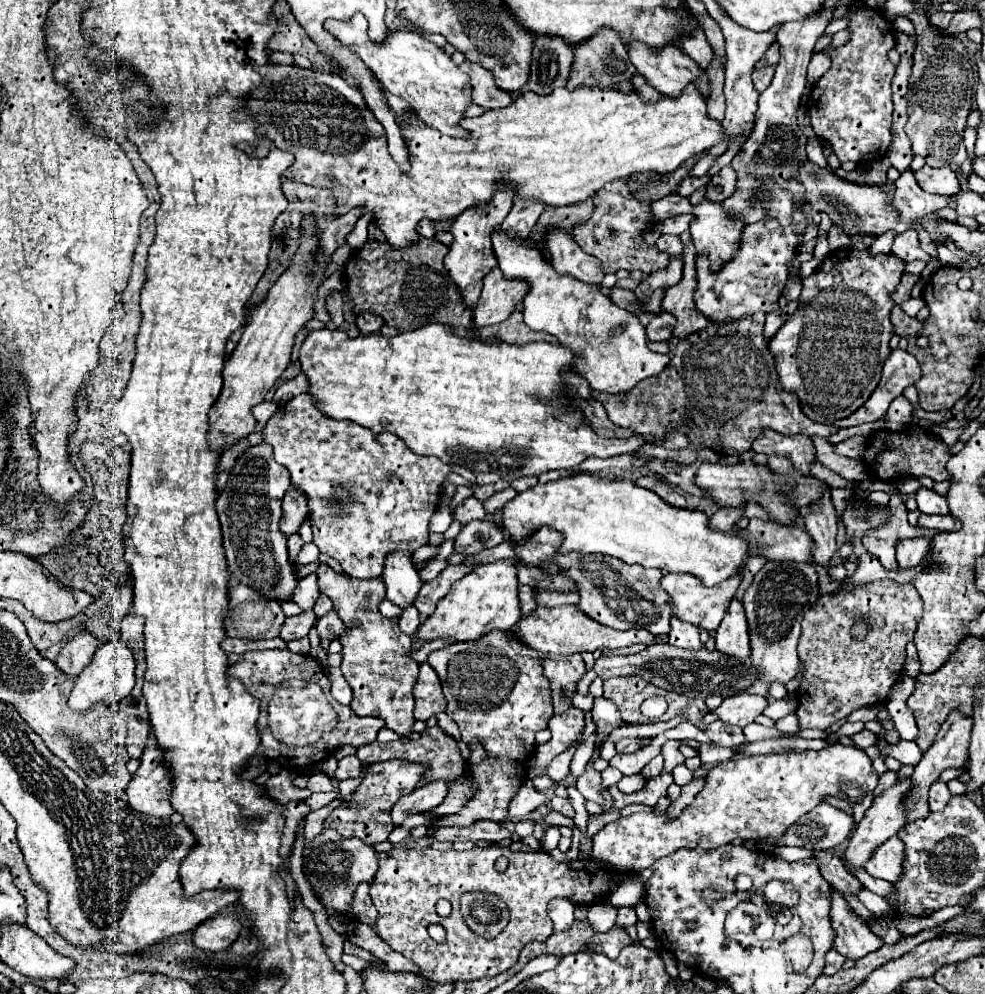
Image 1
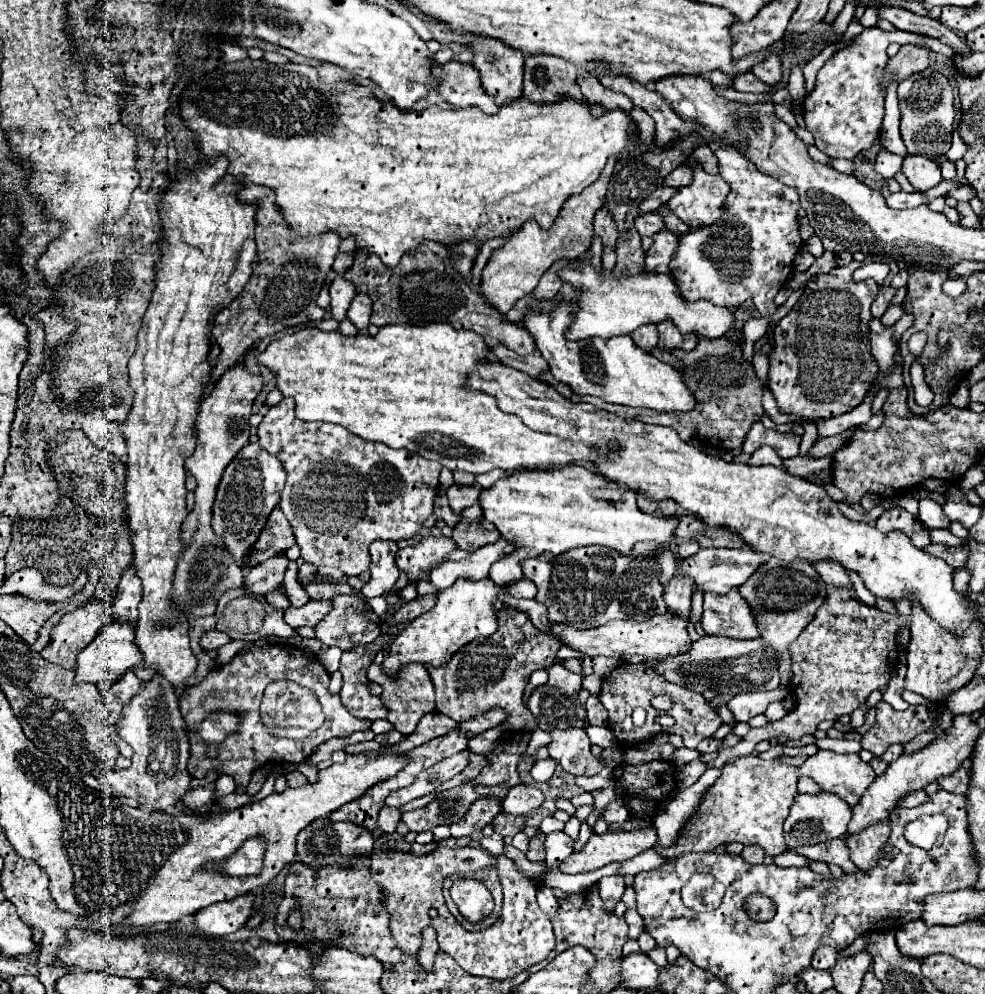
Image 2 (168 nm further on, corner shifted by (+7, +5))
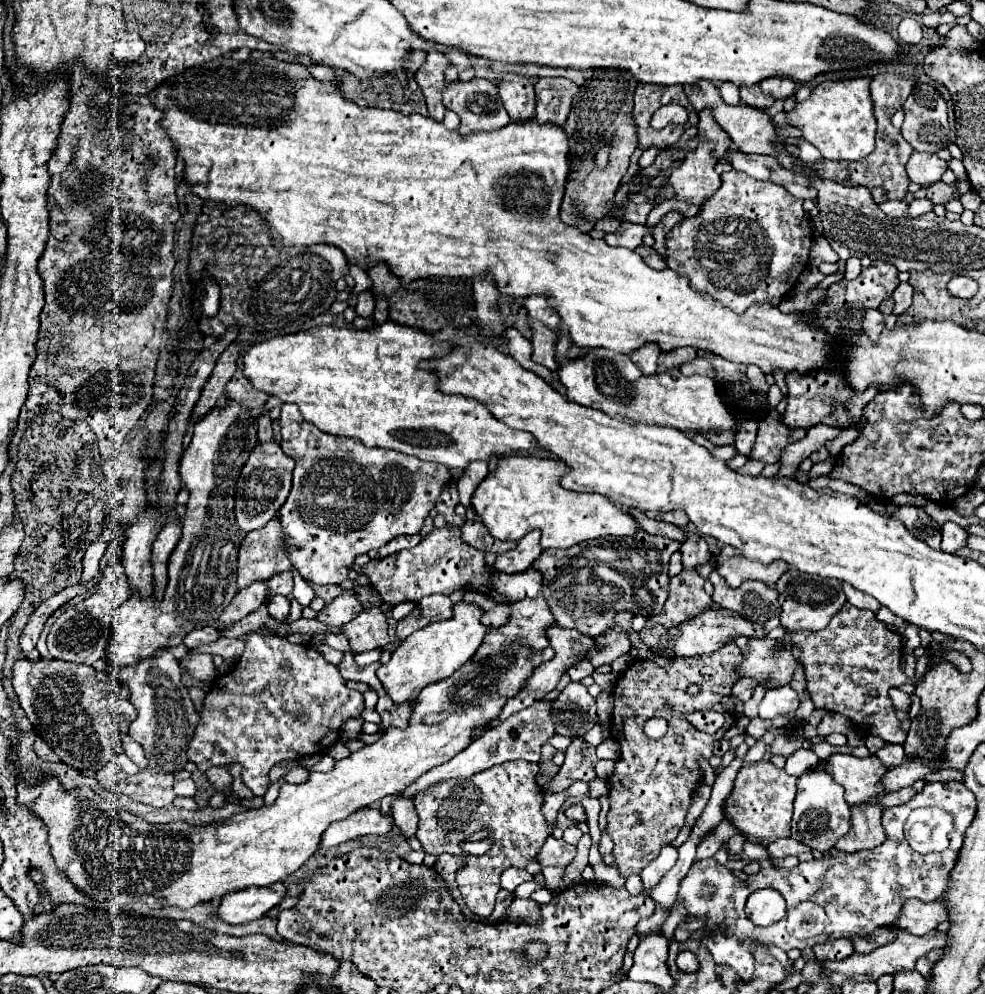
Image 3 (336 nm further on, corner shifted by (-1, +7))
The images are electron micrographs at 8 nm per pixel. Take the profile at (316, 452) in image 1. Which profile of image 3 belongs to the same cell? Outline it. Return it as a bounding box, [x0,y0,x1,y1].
[278,404,450,584]

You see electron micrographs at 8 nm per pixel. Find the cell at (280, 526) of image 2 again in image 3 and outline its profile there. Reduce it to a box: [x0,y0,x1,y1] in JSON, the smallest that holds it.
[238,518,292,590]

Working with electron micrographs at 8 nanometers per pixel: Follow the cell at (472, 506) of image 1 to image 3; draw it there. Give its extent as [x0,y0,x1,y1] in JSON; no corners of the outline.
[458,462,488,508]

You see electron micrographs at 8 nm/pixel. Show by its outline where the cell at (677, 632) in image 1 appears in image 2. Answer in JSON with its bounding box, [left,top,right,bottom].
[664,574,692,618]

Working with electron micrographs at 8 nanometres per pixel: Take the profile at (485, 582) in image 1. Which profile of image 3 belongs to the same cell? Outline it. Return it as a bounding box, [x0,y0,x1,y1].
[376,602,488,706]

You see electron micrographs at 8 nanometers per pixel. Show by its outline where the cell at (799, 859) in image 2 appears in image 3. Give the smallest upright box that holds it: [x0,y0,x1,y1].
[736,840,770,860]

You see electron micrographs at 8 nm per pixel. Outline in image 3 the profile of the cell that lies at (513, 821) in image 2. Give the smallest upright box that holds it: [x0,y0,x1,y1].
[414,760,548,918]

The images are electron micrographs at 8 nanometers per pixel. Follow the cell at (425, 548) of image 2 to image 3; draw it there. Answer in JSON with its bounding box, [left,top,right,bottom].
[360,526,542,606]

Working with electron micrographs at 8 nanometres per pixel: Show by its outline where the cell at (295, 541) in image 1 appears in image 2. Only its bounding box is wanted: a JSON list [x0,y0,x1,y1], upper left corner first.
[246,554,290,594]

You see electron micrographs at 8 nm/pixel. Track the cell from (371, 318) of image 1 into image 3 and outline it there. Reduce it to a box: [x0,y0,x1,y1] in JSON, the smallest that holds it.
[356,290,374,318]

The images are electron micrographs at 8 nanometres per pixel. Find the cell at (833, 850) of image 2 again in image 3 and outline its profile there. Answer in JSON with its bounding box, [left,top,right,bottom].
[766,838,812,858]

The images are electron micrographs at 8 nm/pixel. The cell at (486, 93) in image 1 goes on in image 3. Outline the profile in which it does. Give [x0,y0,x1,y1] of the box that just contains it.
[444,78,510,136]

